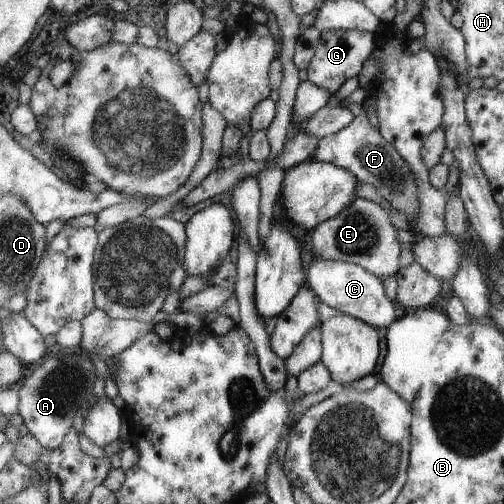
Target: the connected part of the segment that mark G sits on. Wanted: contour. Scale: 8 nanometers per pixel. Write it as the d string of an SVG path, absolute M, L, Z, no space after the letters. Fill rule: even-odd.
M359 29L320 31L313 56L306 66L307 81L334 94L347 78L357 77L362 62L376 48L375 40L374 33L361 32Z

